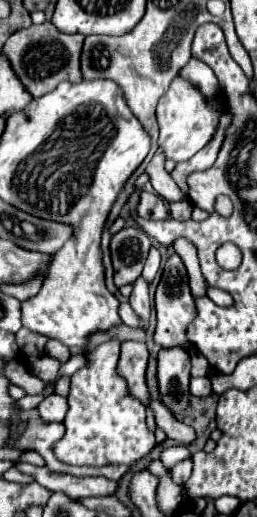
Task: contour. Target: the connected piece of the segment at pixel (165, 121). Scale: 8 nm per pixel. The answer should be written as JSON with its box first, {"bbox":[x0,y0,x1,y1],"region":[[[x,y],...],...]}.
{"bbox":[157,75,227,161],"region":[[[177,75],[169,87],[169,91],[159,99],[157,105],[157,121],[161,127],[159,133],[159,145],[165,149],[167,159],[173,161],[187,161],[191,159],[199,149],[203,149],[219,127],[219,117],[227,109],[227,97],[225,95],[203,95],[193,83]]]}

